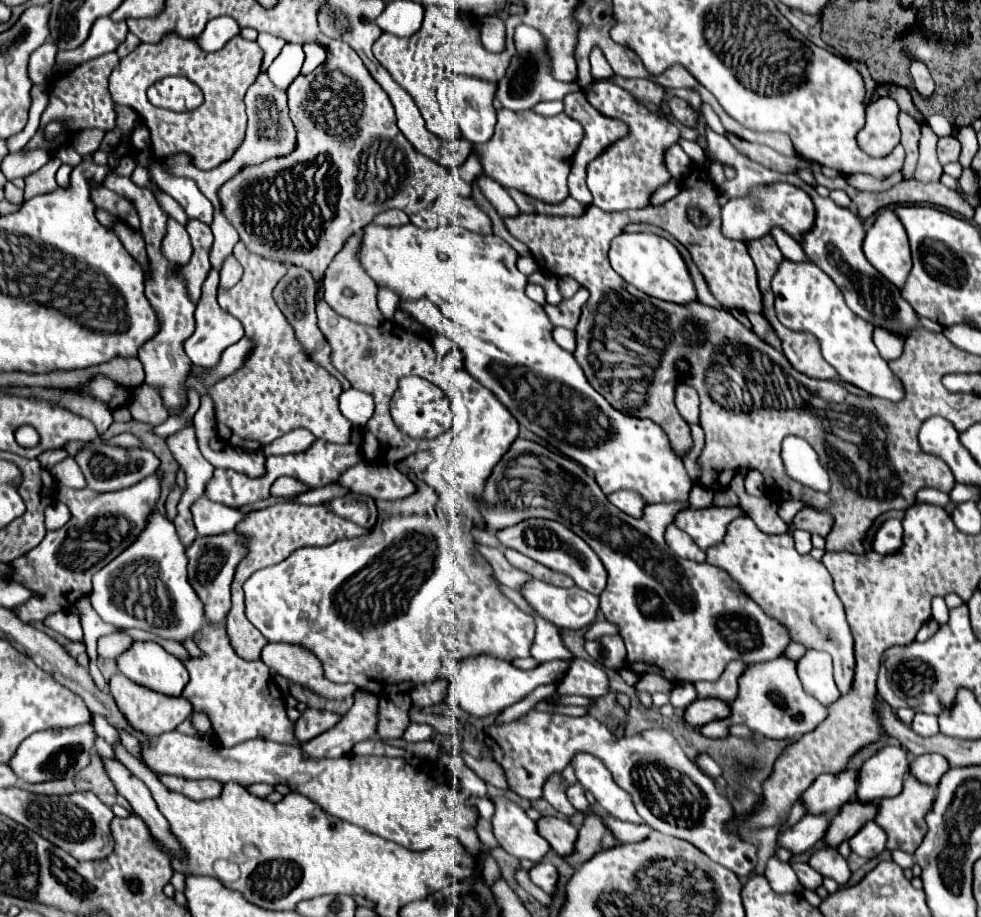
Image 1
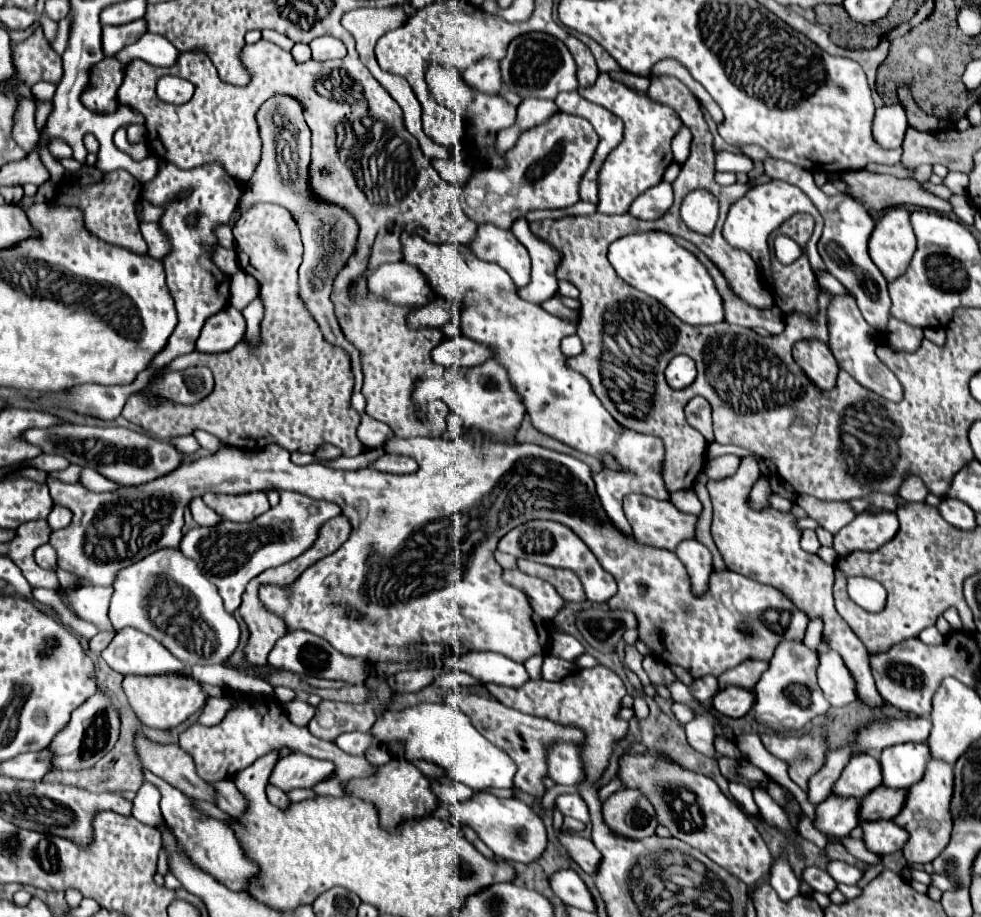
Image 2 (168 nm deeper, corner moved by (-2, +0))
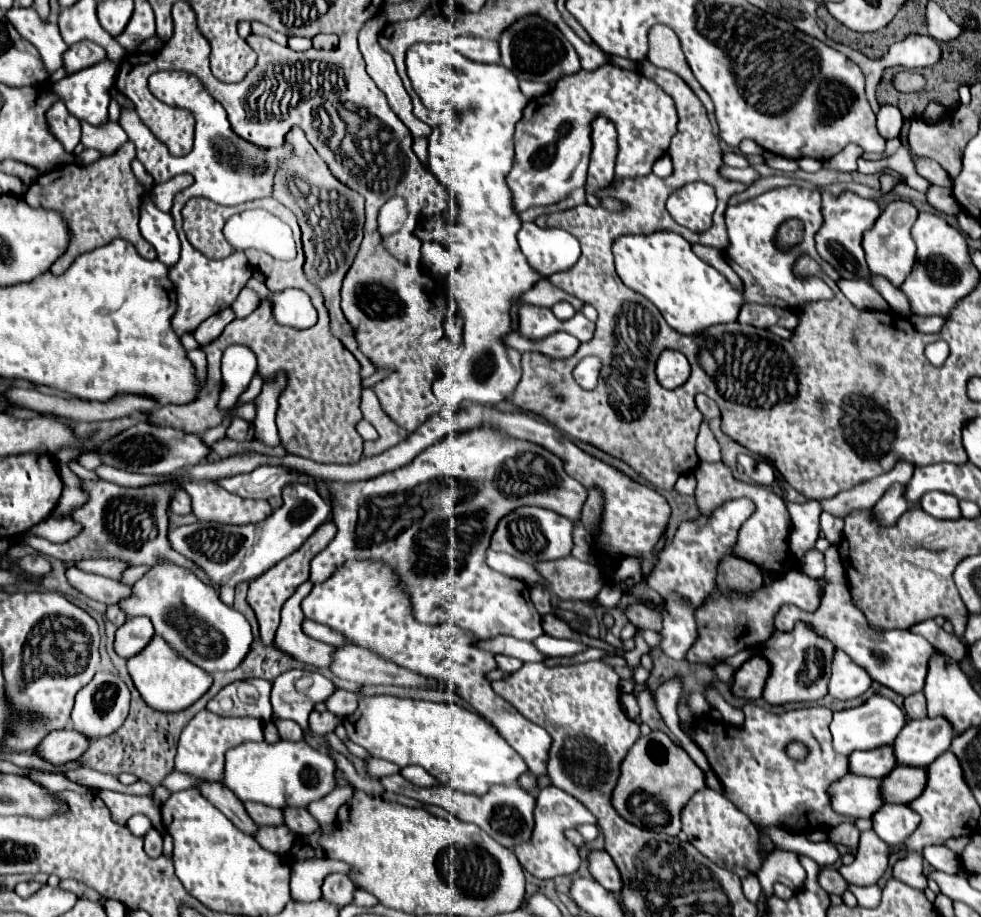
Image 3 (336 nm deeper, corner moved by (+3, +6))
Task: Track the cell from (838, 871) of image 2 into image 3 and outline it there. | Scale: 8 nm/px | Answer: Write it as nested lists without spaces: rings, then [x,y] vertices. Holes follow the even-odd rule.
[[[864,831],[860,835],[860,847],[854,863],[840,865],[838,873],[852,885],[872,885],[876,883],[888,867],[888,845],[880,841],[874,831]]]

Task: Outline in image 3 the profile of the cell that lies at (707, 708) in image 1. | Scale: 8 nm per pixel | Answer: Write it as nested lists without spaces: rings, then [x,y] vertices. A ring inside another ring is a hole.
[[[752,657],[748,659],[740,669],[736,669],[734,673],[734,681],[732,681],[732,695],[734,697],[742,697],[742,699],[758,699],[762,695],[764,689],[764,681],[770,673],[770,665],[764,657]]]

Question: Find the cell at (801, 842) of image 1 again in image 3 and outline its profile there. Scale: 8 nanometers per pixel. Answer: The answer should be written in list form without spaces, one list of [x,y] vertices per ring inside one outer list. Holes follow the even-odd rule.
[[[846,775],[828,787],[828,795],[838,815],[854,819],[870,819],[882,807],[878,779]]]

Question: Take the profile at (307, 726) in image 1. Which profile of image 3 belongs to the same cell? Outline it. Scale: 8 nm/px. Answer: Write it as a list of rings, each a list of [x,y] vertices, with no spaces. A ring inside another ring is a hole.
[[[312,711],[308,723],[310,723],[310,729],[312,729],[314,733],[326,735],[326,733],[334,733],[334,729],[342,723],[342,719],[336,717],[334,713],[330,713],[330,711],[322,711],[322,713]]]

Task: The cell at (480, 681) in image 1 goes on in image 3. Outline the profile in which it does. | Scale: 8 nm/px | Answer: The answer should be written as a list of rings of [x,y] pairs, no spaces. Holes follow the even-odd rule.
[[[496,655],[496,663],[498,663],[498,669],[502,669],[508,675],[516,673],[522,667],[520,659],[514,659],[514,657],[508,657],[508,655]]]

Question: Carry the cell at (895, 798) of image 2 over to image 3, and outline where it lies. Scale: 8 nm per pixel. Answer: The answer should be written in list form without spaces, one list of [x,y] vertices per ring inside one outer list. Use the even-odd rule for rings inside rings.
[[[894,767],[890,775],[880,781],[884,803],[906,805],[914,801],[926,785],[926,767]]]

